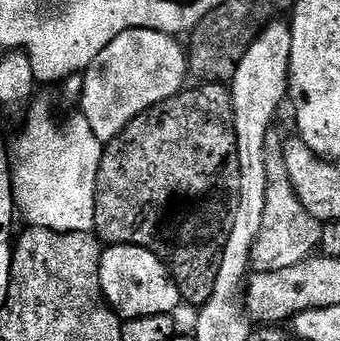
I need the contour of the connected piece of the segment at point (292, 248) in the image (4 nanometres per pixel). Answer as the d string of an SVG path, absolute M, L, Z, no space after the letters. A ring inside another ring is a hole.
M272 159L268 163L267 174L265 212L261 218L261 226L257 230L257 238L251 247L251 268L255 272L289 270L289 266L297 266L297 262L306 260L318 249L319 239L323 233L323 225L317 218L313 218L313 214L309 214L295 197L282 159Z

